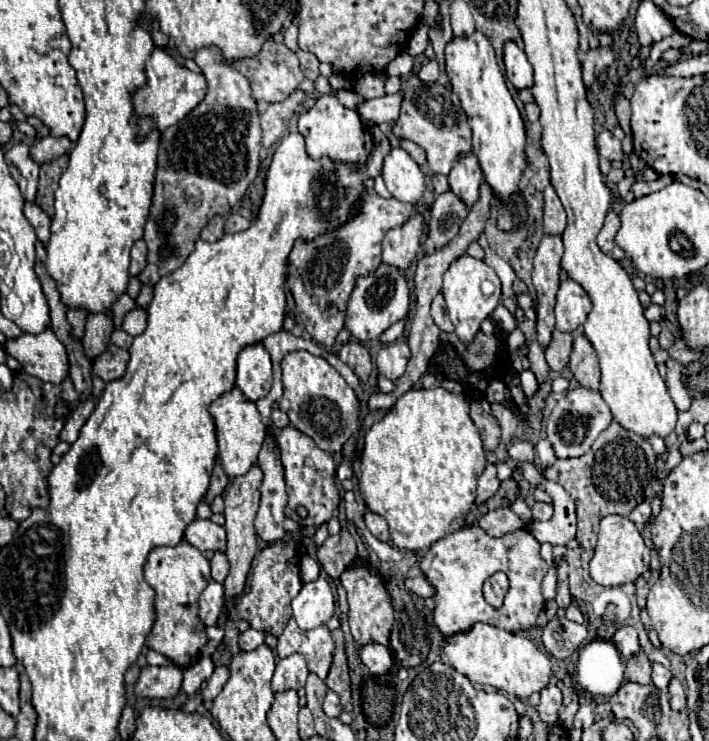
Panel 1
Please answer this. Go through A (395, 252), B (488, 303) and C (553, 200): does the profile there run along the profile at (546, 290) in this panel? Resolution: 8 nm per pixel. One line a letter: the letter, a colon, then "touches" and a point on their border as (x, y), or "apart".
A: apart
B: apart
C: touches (552, 235)

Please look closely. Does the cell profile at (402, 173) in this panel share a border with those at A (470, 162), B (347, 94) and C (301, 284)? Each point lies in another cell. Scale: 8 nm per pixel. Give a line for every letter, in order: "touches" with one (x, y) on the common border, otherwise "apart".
A: apart
B: apart
C: touches (402, 201)

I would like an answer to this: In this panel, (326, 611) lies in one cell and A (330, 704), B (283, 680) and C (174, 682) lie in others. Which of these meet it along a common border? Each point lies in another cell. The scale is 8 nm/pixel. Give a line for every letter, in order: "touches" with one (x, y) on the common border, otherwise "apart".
A: apart
B: apart
C: apart

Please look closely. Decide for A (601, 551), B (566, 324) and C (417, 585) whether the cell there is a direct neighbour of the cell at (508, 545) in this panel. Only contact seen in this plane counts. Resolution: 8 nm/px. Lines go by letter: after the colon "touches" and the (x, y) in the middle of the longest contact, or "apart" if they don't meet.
A: apart
B: apart
C: touches (430, 583)

